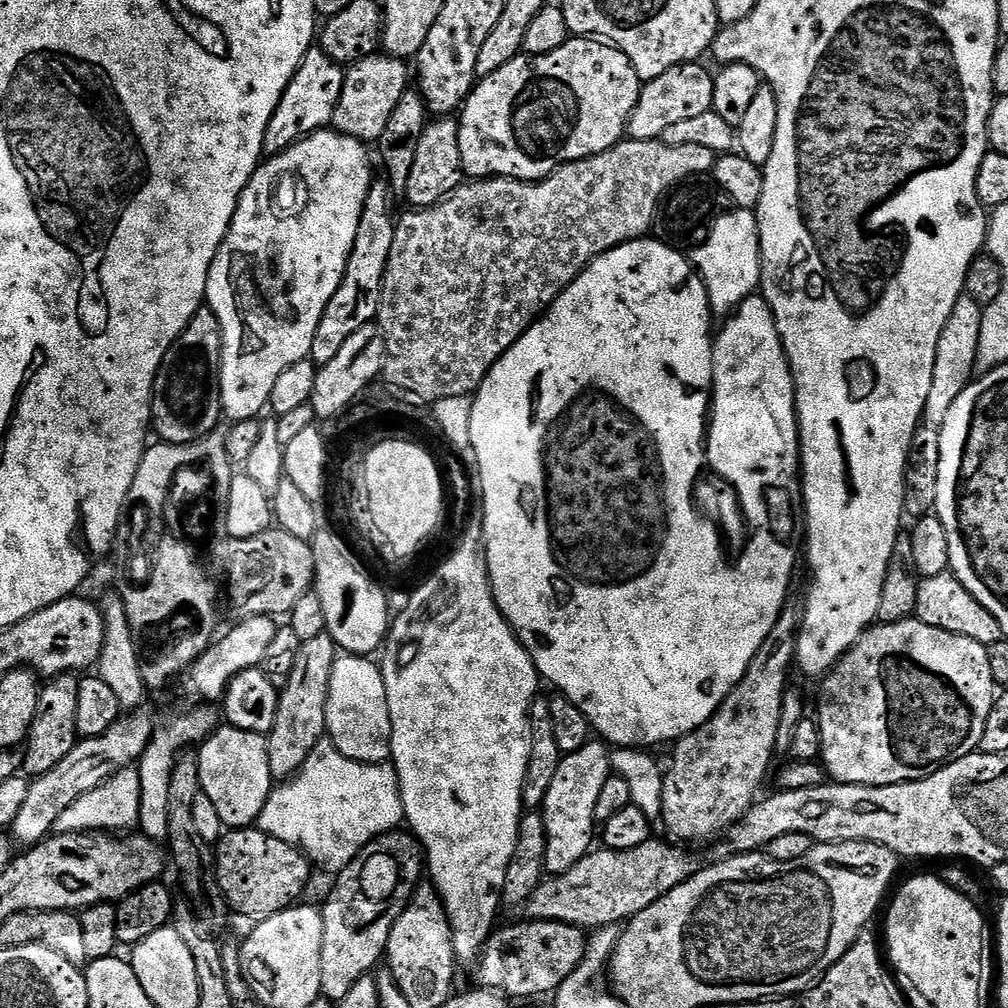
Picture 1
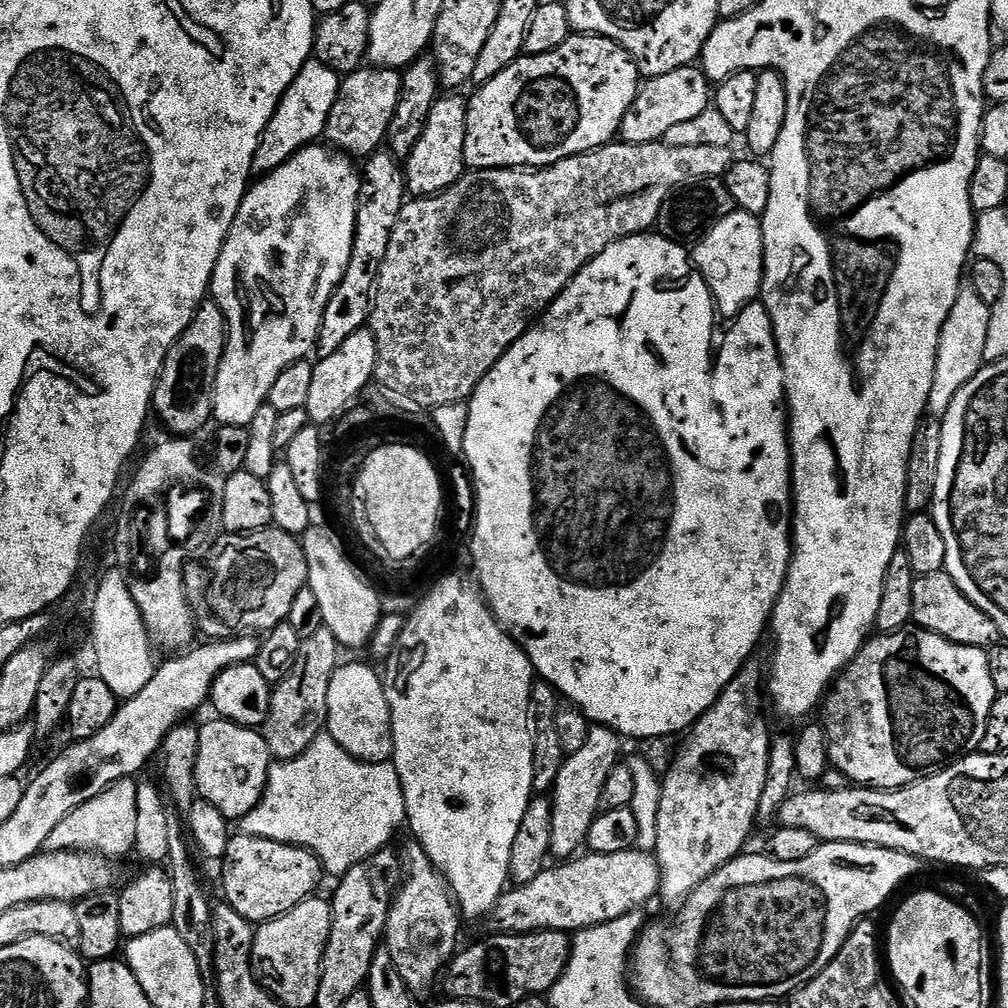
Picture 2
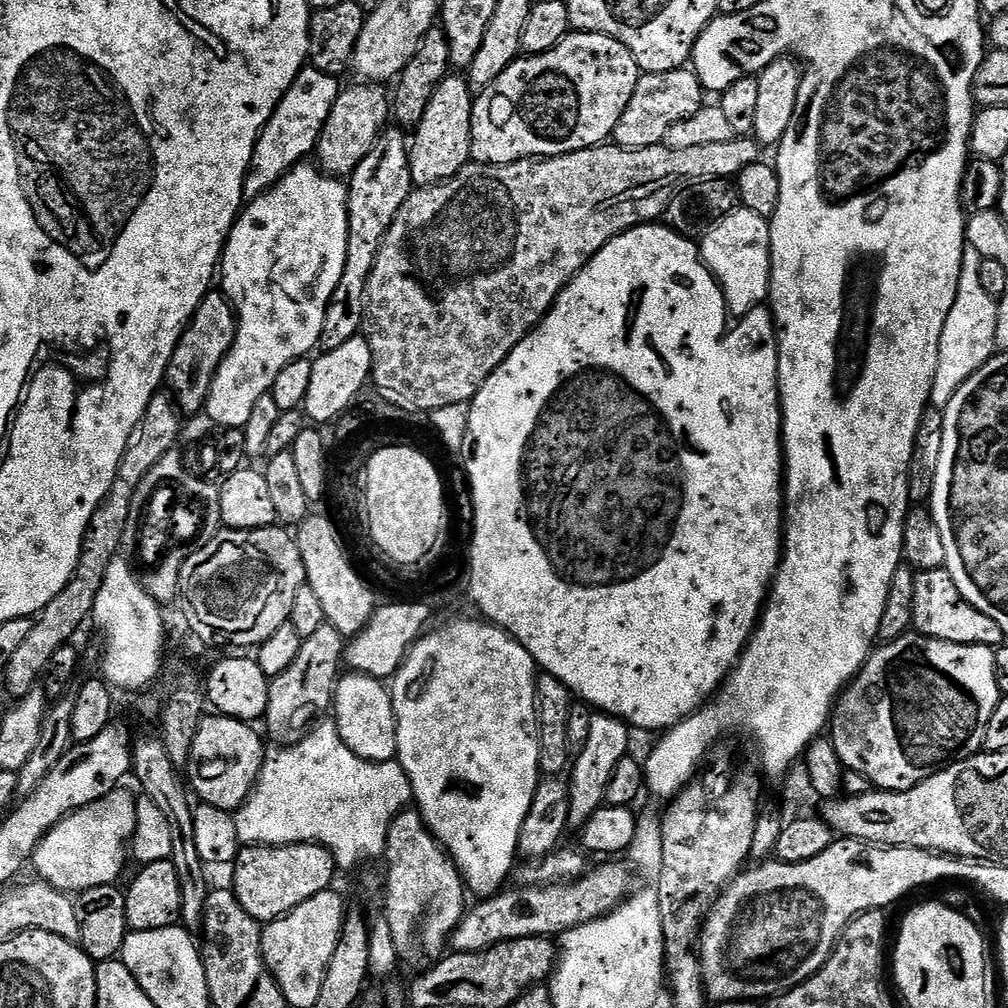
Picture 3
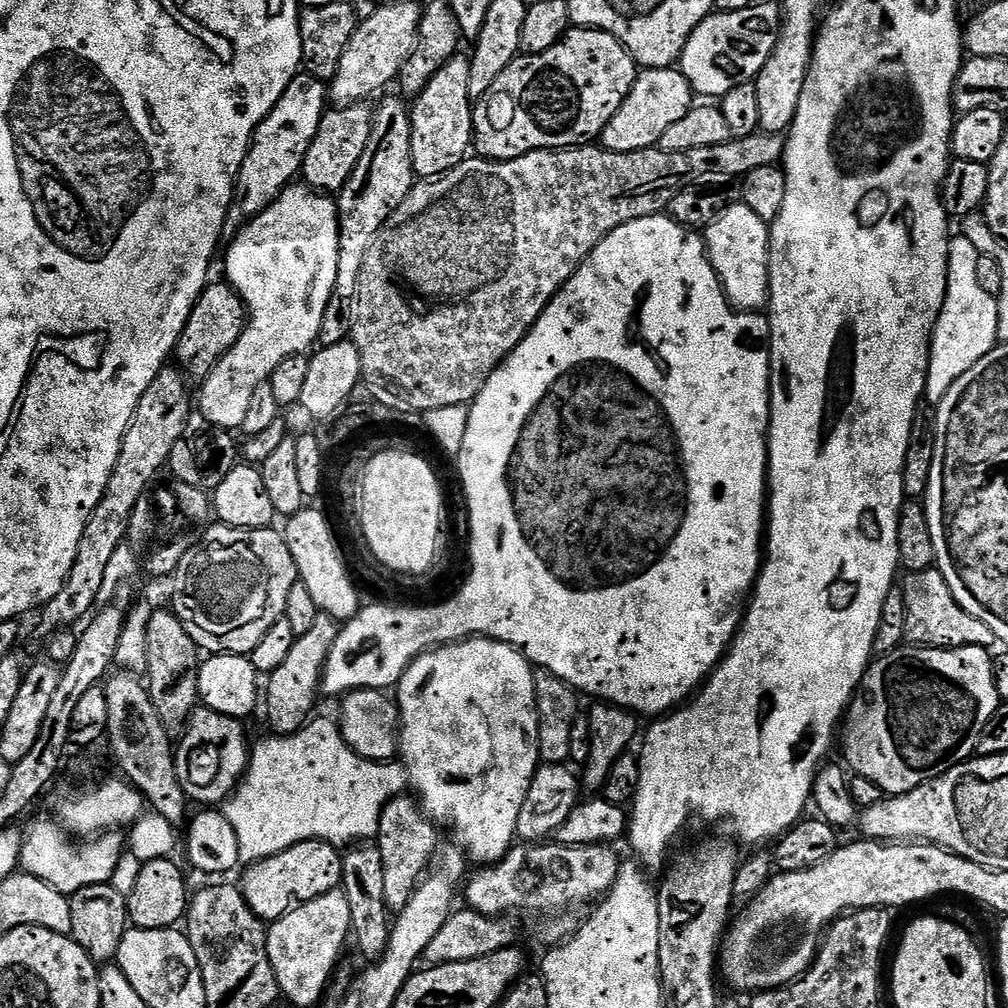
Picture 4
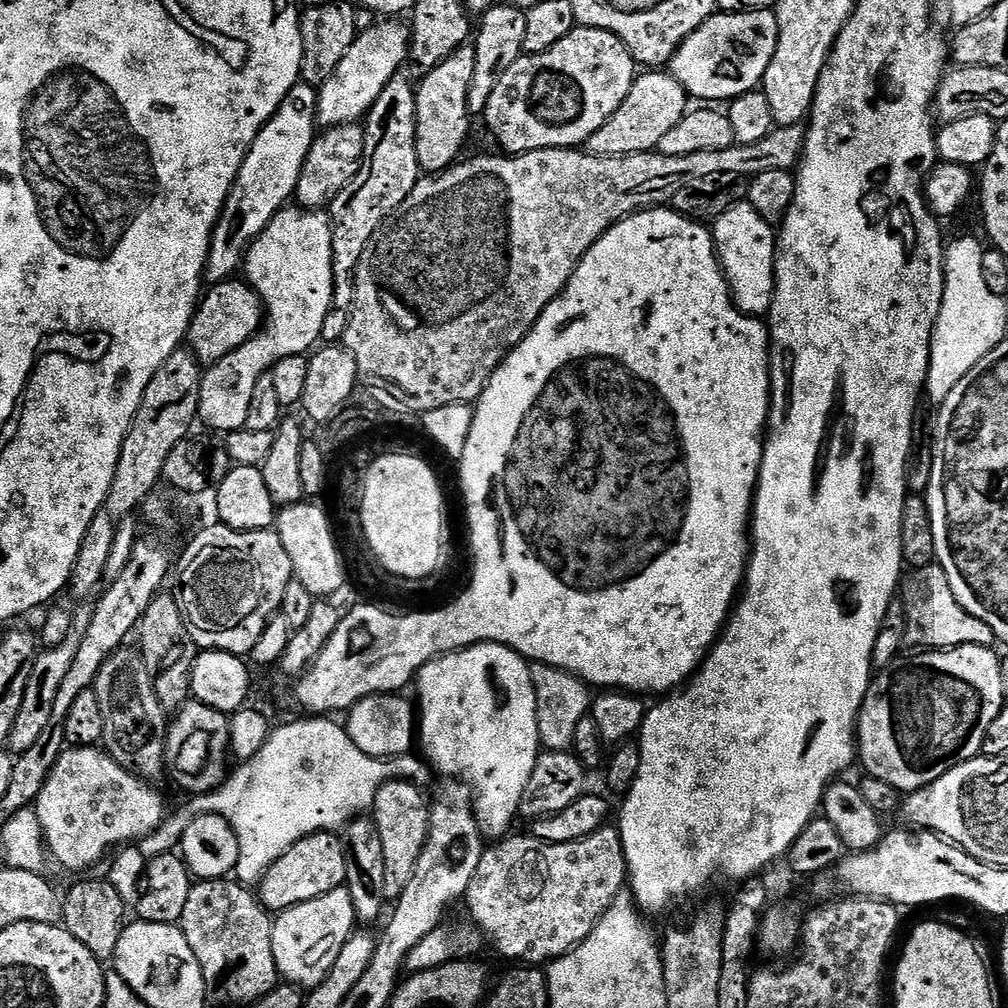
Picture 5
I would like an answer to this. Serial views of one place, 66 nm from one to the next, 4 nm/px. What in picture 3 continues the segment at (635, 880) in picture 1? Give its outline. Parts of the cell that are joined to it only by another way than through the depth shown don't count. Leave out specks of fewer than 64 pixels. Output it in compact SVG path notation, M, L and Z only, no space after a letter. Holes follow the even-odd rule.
M600 862L597 868L589 867L587 871L585 871L584 875L577 876L575 880L569 880L567 882L557 882L554 884L542 884L539 886L519 886L520 888L512 888L507 892L507 890L501 890L496 893L495 896L491 898L481 899L479 902L476 902L476 905L469 907L467 911L465 911L464 916L460 919L460 921L456 924L456 927L453 928L452 934L450 937L450 948L452 952L481 952L482 950L486 950L487 948L492 948L496 944L501 944L502 942L510 942L511 940L517 940L518 938L530 938L531 936L547 936L549 938L559 937L561 934L569 932L574 926L582 926L586 922L590 922L591 920L597 920L598 918L606 915L607 912L612 912L616 909L616 907L623 902L623 900L627 900L630 893L633 891L634 883L632 884L632 876L633 873L630 871L629 865L627 863L624 864L616 864L620 862Z

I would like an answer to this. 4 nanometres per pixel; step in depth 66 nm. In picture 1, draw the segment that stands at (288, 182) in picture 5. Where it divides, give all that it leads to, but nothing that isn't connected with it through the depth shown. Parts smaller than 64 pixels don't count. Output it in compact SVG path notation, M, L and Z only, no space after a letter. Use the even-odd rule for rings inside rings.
M319 46L309 48L290 86L286 86L276 112L270 118L270 126L266 126L264 150L268 156L277 156L278 153L285 152L290 145L309 136L311 132L327 129L331 125L334 106L338 106L338 98L342 94L344 73L345 69L335 64Z

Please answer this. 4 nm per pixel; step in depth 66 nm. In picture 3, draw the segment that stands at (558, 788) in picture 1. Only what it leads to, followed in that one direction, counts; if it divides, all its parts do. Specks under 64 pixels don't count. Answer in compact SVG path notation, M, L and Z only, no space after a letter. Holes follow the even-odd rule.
M596 712L590 718L590 738L586 738L586 746L575 753L570 764L570 775L567 777L568 786L568 823L576 830L583 829L585 822L605 805L604 795L606 785L610 783L610 774L614 774L614 766L629 755L628 748L629 725L617 716L606 712Z

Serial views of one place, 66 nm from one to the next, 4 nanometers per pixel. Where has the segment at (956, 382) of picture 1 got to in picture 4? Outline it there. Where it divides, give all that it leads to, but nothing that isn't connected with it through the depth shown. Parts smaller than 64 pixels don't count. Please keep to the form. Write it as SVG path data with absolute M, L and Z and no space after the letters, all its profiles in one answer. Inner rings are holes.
M963 234L951 237L948 246L948 293L932 332L928 377L924 387L927 403L933 406L938 406L942 398L946 398L950 386L954 386L954 382L974 366L974 362L982 362L982 358L986 358L1000 340L1000 301L986 294L986 290L982 290L982 282L978 282L980 257L970 238Z

